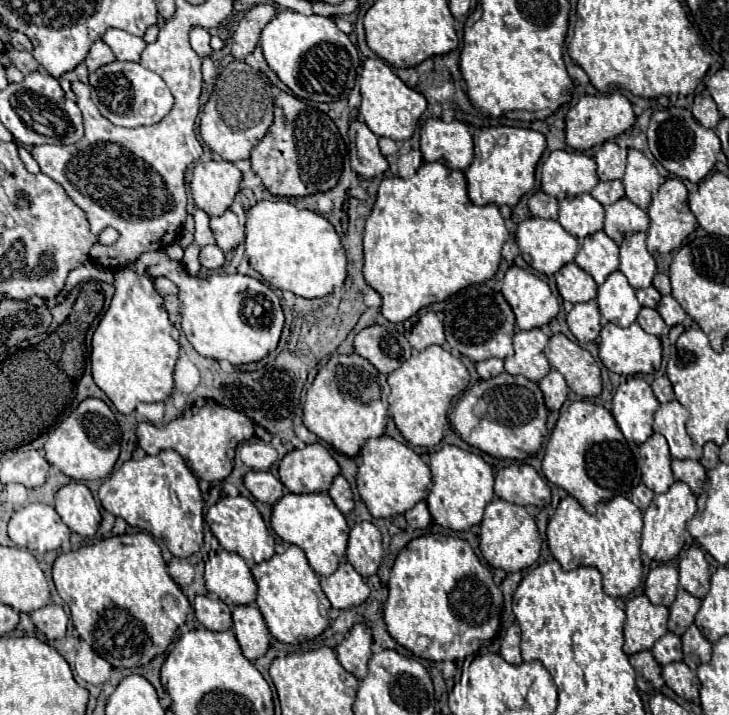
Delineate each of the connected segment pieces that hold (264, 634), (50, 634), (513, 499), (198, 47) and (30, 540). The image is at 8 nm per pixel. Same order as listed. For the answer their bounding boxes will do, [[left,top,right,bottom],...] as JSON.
[[232,605,270,661],[30,603,68,639],[494,463,550,507],[190,27,214,57],[8,503,70,553]]

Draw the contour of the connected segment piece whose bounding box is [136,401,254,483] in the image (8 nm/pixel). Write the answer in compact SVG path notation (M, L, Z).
M208 401L196 413L188 417L178 417L166 425L152 425L148 421L138 423L138 445L148 455L158 455L164 449L174 449L182 455L190 471L204 481L222 481L232 473L234 467L234 451L240 441L254 437L254 423L240 411L222 407L214 401Z

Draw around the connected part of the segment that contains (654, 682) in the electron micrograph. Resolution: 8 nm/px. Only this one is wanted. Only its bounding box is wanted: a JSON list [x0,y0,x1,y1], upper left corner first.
[630,651,664,693]

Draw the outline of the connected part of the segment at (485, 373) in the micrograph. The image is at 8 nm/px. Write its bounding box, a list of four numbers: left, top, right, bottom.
[476,359,504,379]

